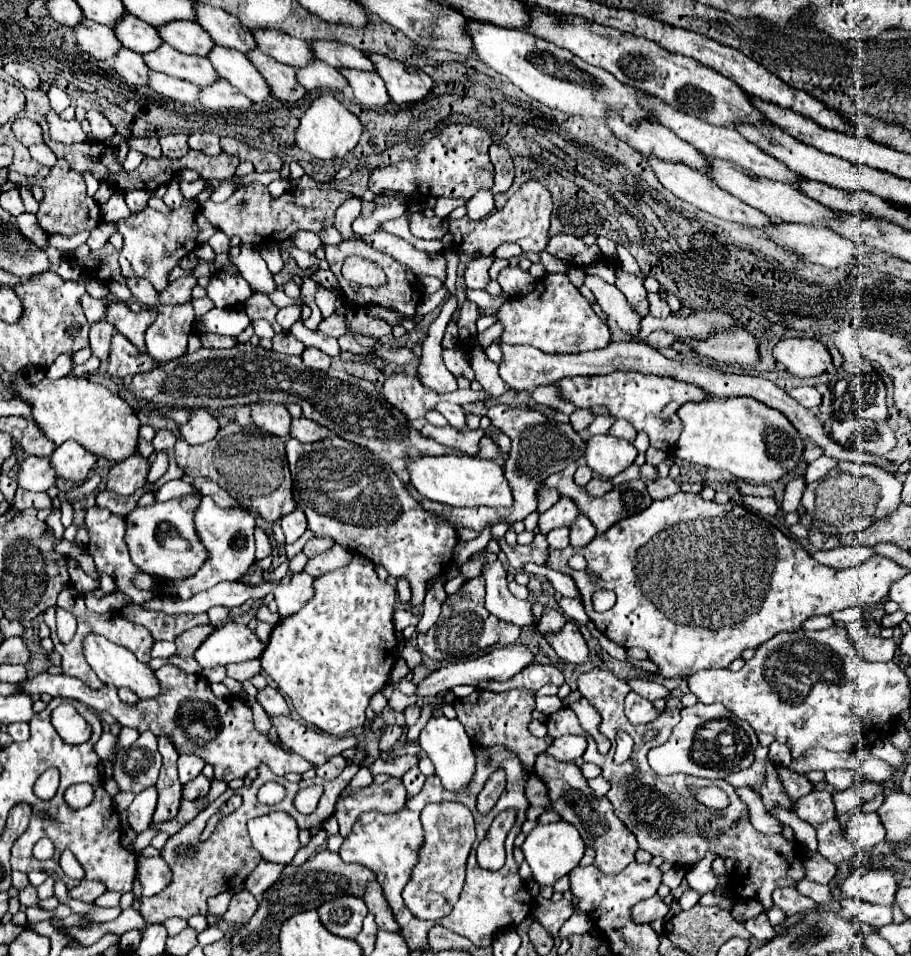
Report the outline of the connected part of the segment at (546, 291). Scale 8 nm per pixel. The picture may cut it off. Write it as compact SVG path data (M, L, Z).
M545 274L529 294L505 302L495 312L495 318L503 326L503 334L499 338L503 344L529 344L553 354L597 350L605 348L611 340L607 324L593 312L591 304L571 284L567 274Z

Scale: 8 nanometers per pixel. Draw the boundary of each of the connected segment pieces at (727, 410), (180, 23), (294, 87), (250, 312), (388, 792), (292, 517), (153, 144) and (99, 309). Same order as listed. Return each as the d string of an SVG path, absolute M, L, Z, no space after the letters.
M713 398L709 402L687 402L679 408L683 432L675 456L693 464L727 472L735 478L771 484L795 472L803 460L803 440L793 424L777 410L751 398Z
M177 20L169 22L159 30L159 36L171 44L175 50L183 54L197 54L197 56L209 56L209 48L213 48L213 38L203 32L203 28L197 22L189 20Z
M257 50L249 52L249 60L253 60L257 70L265 76L265 80L269 82L271 92L277 100L293 104L307 94L307 90L297 84L295 68L289 68L289 66L273 60L271 56L265 56L263 52L257 52Z
M253 294L253 296L243 304L243 308L245 308L245 312L247 312L247 316L249 316L251 320L265 318L265 320L271 322L276 333L283 331L275 319L277 308L275 308L275 304L273 304L267 296L263 296L263 294Z
M389 778L383 784L371 784L367 788L361 788L345 796L335 810L341 836L343 838L349 836L349 830L353 830L353 824L361 814L371 810L381 814L401 812L401 808L405 808L405 802L407 802L407 792L401 778Z
M297 508L295 512L291 512L291 514L283 516L279 522L281 522L281 528L283 528L285 538L287 538L287 542L289 542L289 544L291 544L291 542L295 542L297 538L301 538L301 534L307 530L305 514L301 512L301 508Z
M131 138L129 146L139 150L139 152L143 152L145 156L151 156L151 158L161 156L161 146L159 146L157 138Z
M89 294L81 298L81 306L85 310L85 316L89 320L89 324L95 324L97 320L103 320L105 318L105 308L107 308L107 302L105 300L95 300L91 298Z

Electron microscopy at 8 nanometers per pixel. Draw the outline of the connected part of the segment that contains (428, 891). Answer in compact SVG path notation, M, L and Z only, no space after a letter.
M439 802L423 808L421 824L425 828L425 840L419 852L419 862L413 866L409 884L403 890L403 900L417 918L437 920L447 916L451 906L459 900L459 892L465 882L467 856L475 842L475 822L467 806L457 802Z

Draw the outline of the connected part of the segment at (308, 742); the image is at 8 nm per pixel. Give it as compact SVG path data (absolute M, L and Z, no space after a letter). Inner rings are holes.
M273 716L273 724L277 726L277 734L281 736L283 746L309 760L315 768L323 766L331 756L341 754L347 748L355 748L357 744L355 738L335 738L285 716Z

